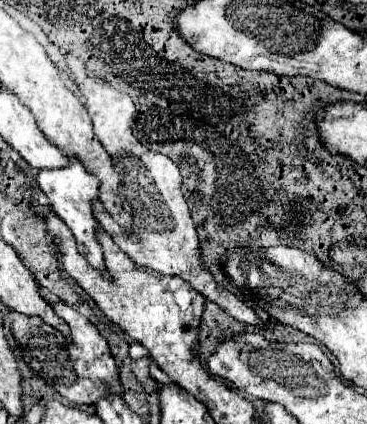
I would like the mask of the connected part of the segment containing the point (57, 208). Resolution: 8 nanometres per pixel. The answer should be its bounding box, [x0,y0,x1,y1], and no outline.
[37,157,109,277]

